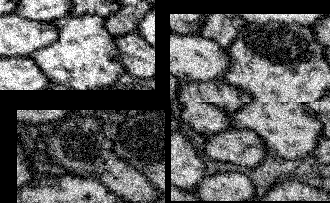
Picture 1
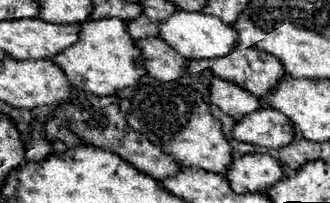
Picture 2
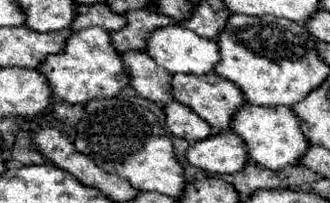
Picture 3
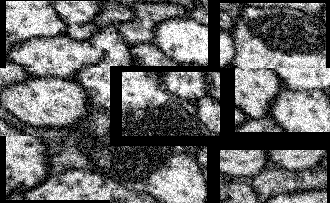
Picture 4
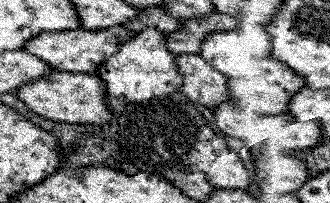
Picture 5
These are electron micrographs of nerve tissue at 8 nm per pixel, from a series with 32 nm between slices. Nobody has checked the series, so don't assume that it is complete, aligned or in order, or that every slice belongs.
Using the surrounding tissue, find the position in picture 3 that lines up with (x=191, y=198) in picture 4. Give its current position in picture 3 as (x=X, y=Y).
(x=171, y=184)

